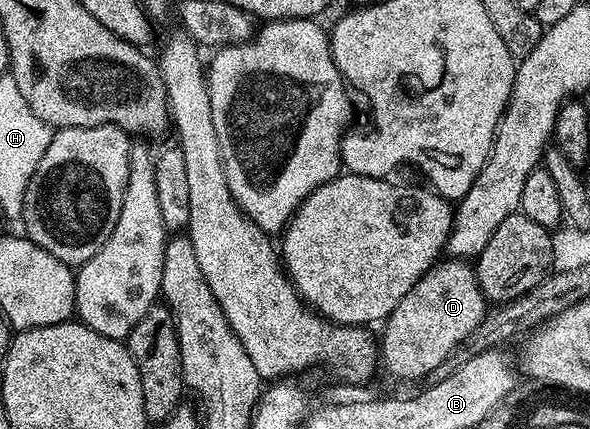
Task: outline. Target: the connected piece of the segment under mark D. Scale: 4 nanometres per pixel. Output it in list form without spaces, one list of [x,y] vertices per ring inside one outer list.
[[[464,259],[441,260],[406,291],[402,303],[383,322],[384,341],[382,337],[378,345],[383,372],[385,369],[400,381],[424,379],[482,323],[485,312],[486,302],[478,287],[475,268]]]

